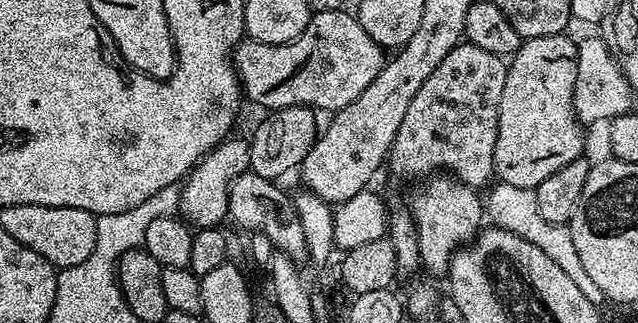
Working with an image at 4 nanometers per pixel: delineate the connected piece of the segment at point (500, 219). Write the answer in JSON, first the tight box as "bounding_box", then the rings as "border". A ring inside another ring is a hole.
{"bounding_box":[487,183,606,307],"border":[[[497,183],[489,191],[489,197],[487,193],[487,217],[488,220],[489,217],[493,220],[490,222],[496,228],[511,231],[515,235],[527,239],[527,243],[535,243],[535,247],[539,247],[539,251],[543,251],[548,258],[553,260],[573,280],[575,287],[579,287],[579,291],[583,291],[583,295],[587,295],[587,299],[591,299],[591,303],[595,303],[599,307],[606,304],[603,291],[599,291],[596,283],[591,283],[591,278],[587,276],[587,270],[583,267],[583,262],[580,261],[579,255],[575,251],[575,242],[571,240],[569,226],[547,223],[547,219],[543,219],[543,215],[539,215],[537,194],[534,190],[527,187],[511,187],[511,183]]]}

